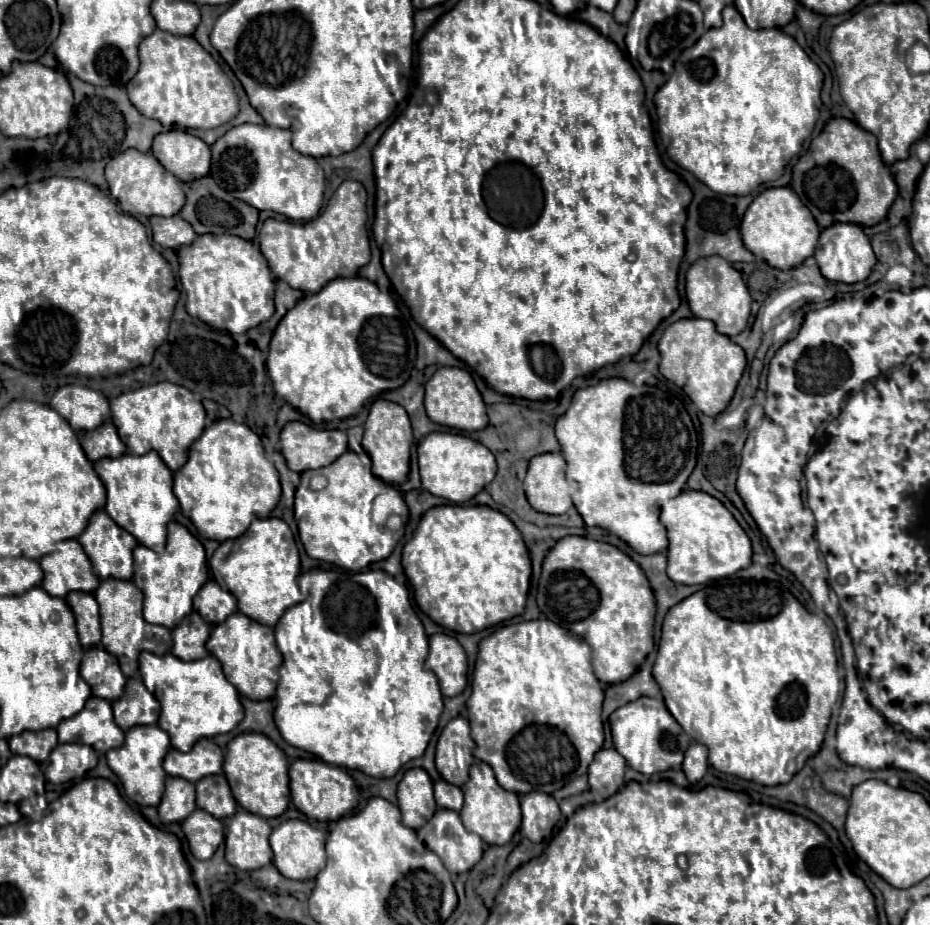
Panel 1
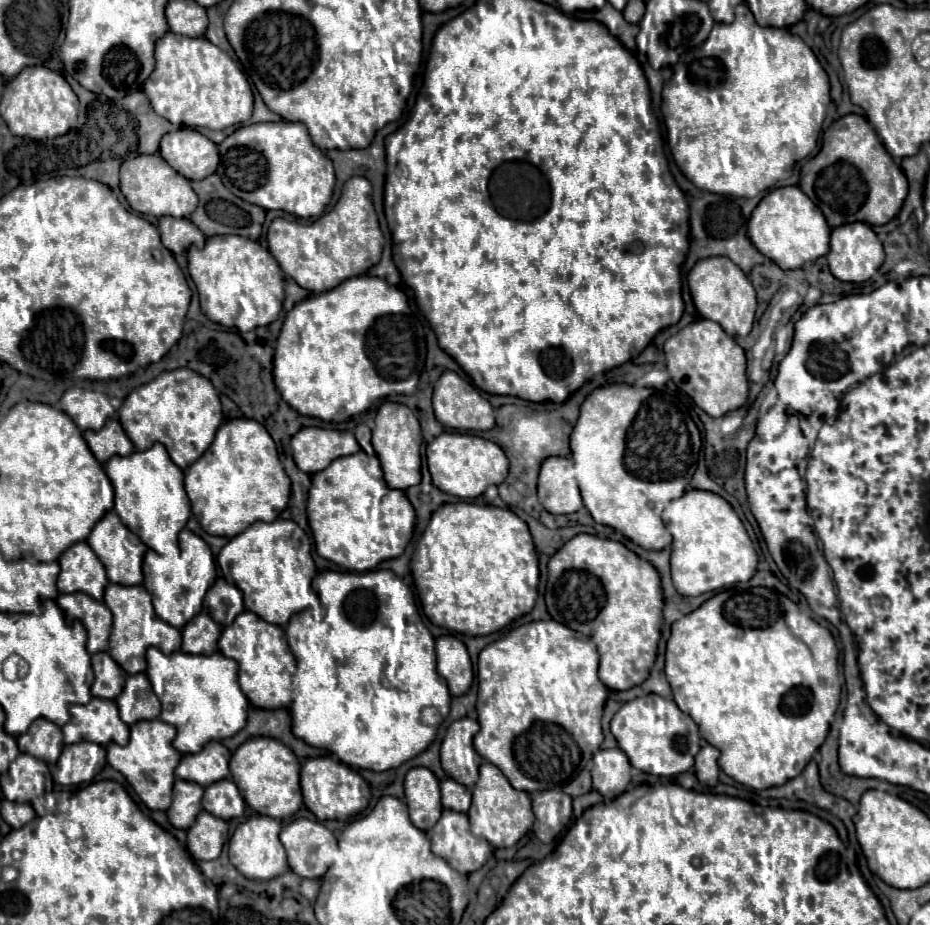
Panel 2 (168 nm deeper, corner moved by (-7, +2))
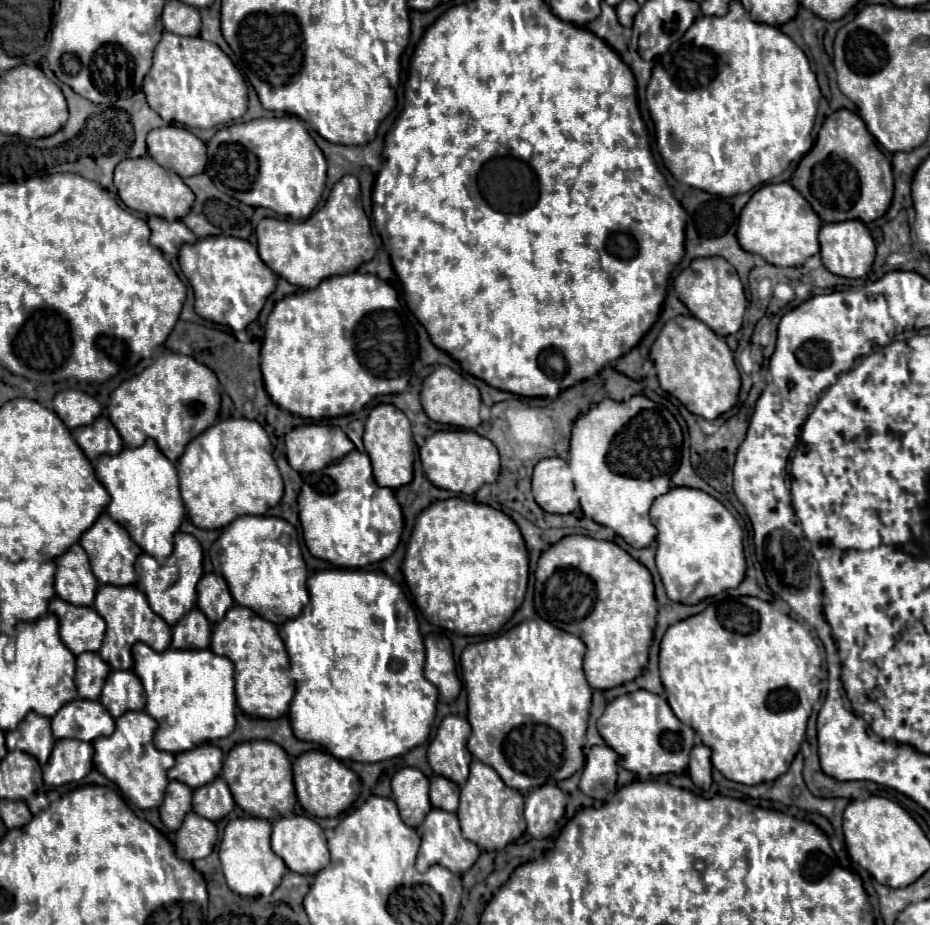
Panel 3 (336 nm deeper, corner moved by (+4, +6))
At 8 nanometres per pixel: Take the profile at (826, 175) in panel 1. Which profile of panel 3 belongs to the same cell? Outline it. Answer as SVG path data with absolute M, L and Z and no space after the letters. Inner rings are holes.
M836 110L824 120L814 148L798 162L790 184L810 202L822 222L854 218L872 222L884 216L894 193L890 160L880 152L862 118L850 110Z

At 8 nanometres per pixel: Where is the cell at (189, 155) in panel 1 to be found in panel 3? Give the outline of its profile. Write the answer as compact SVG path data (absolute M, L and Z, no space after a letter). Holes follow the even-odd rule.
M180 126L154 128L148 134L148 154L180 178L202 174L206 166L206 144Z

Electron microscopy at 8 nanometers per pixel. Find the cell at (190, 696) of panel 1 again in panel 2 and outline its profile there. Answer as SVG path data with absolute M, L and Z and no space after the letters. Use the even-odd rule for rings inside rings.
M157 648L147 650L147 678L161 702L161 720L177 728L173 746L181 754L199 752L211 740L235 736L247 720L249 700L239 688L239 666L221 652L211 656L195 656L185 652L163 654Z

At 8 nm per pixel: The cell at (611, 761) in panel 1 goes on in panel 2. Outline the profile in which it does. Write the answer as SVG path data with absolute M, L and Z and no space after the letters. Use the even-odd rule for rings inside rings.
M619 748L595 752L591 776L593 790L597 790L603 798L613 800L623 794L631 782L631 766L625 752Z

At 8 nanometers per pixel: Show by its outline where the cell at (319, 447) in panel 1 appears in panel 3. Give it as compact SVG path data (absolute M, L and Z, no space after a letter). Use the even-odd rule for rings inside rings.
M302 424L286 434L286 458L296 472L318 472L354 450L352 440L338 426Z

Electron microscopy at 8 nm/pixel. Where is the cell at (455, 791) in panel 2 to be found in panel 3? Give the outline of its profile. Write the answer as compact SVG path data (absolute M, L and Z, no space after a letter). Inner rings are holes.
M434 776L430 780L430 802L434 808L456 812L458 796L460 796L460 788L454 782L450 782L448 778Z

